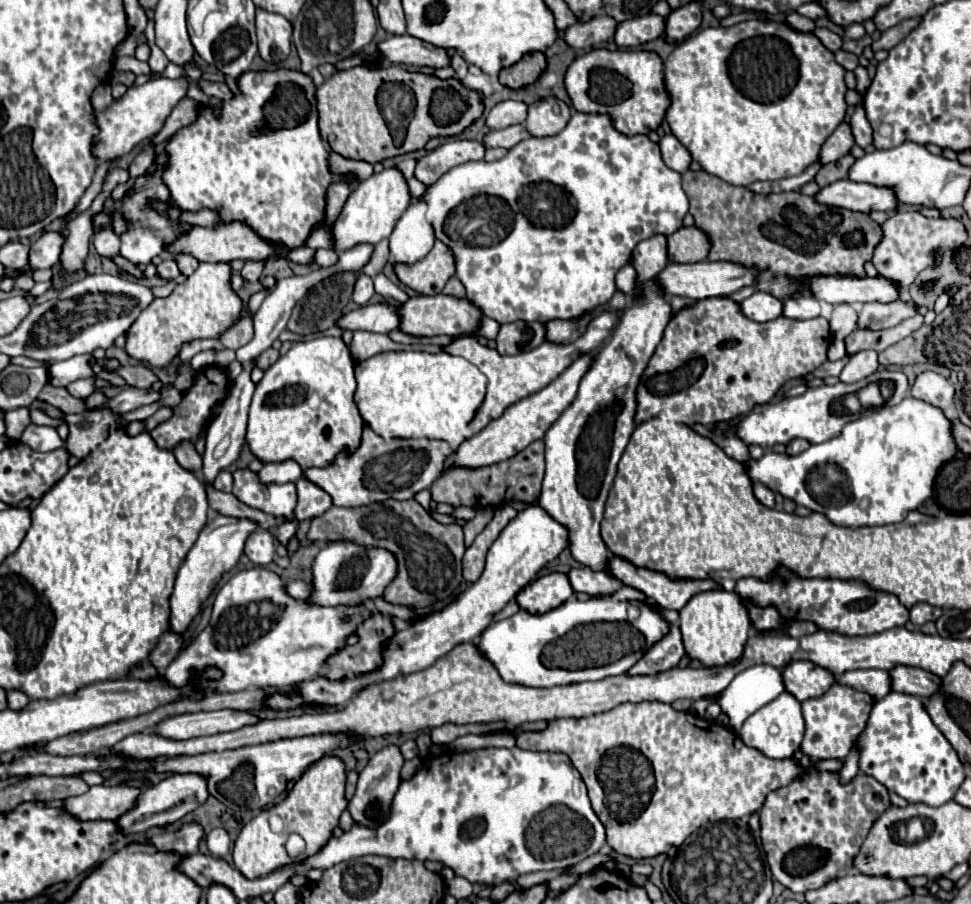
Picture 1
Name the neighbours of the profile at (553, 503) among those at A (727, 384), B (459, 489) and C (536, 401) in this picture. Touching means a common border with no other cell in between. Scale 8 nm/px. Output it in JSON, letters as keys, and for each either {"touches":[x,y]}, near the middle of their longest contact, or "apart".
{"A":{"touches":[645,369]},"B":{"touches":[544,471]},"C":{"touches":[572,400]}}

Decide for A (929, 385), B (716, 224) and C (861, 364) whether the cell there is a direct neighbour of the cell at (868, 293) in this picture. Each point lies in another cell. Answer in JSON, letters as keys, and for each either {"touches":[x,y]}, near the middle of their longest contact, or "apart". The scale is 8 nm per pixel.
{"A":"apart","B":{"touches":[838,275]},"C":"apart"}

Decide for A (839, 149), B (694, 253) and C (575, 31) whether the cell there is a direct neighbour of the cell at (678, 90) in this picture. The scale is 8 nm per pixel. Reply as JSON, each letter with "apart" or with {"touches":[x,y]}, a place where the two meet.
{"A":{"touches":[827,138]},"B":"apart","C":"apart"}

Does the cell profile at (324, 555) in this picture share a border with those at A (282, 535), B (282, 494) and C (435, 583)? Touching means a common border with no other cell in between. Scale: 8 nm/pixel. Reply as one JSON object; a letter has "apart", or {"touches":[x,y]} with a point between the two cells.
{"A":"apart","B":"apart","C":{"touches":[373,546]}}

